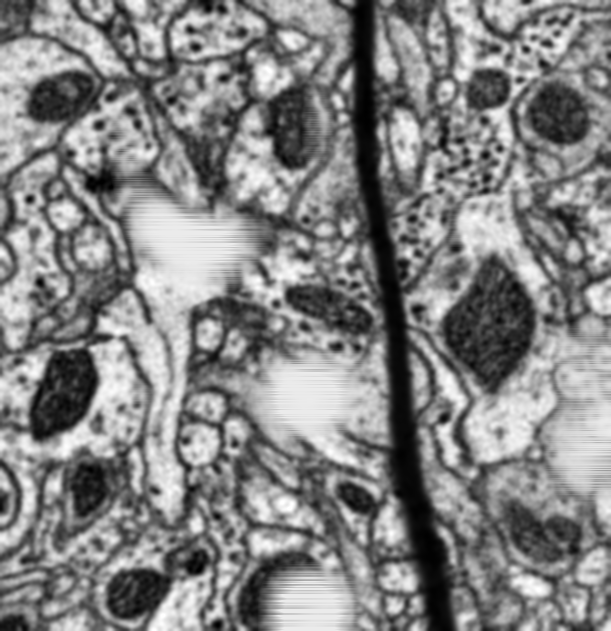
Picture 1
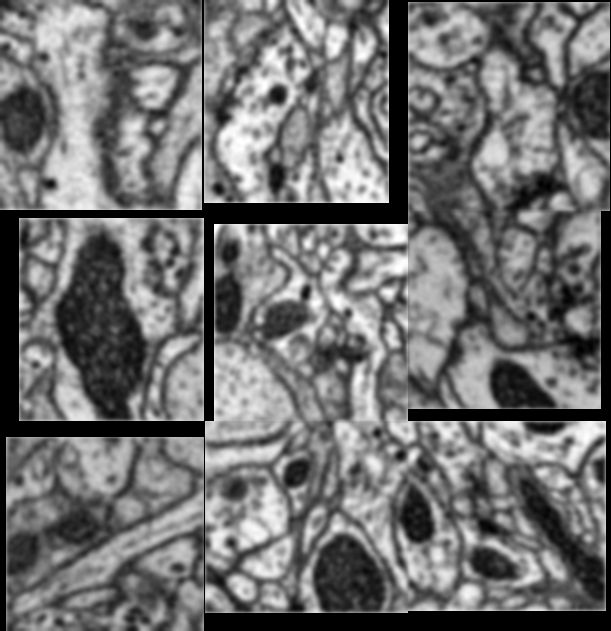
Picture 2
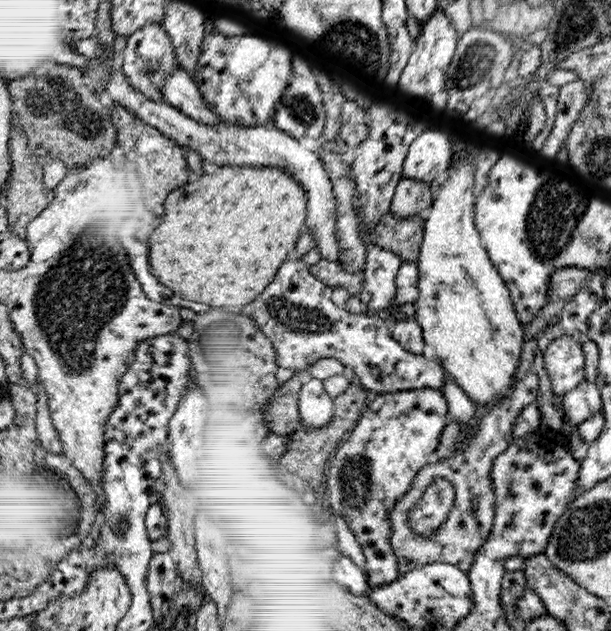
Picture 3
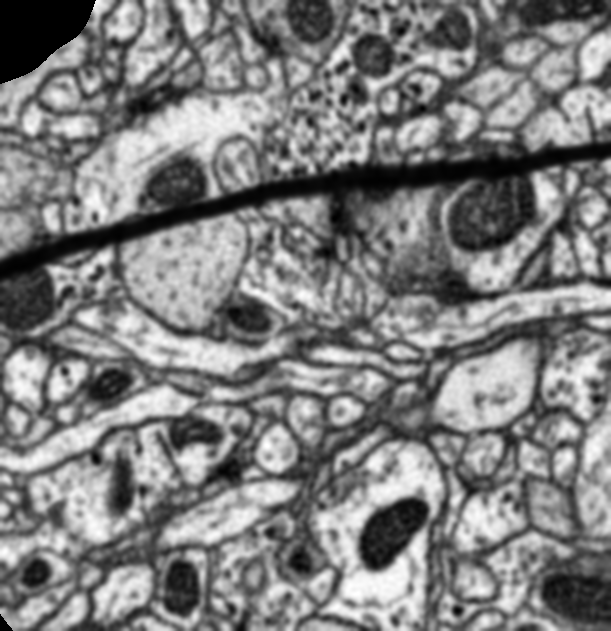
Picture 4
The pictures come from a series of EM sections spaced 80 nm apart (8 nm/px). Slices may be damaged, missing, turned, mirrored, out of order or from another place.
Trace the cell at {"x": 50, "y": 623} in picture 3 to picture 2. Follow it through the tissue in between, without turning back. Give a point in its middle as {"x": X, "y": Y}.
{"x": 101, "y": 326}

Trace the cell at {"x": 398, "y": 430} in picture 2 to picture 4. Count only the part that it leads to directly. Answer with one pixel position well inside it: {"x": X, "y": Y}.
{"x": 277, "y": 451}

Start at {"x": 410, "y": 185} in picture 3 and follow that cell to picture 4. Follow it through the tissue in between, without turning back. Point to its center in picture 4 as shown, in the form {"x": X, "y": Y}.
{"x": 304, "y": 418}

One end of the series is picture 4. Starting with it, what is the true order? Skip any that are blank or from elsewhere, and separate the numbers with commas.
4, 1, 3, 2

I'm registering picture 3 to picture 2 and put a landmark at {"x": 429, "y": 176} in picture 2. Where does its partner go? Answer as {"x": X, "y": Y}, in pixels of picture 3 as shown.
{"x": 458, "y": 456}

